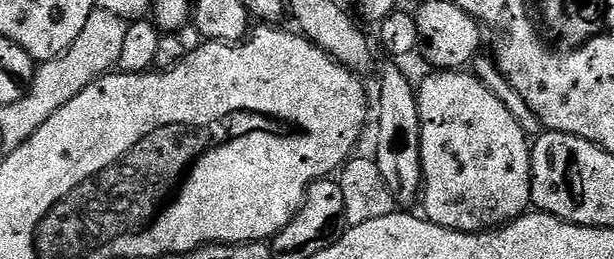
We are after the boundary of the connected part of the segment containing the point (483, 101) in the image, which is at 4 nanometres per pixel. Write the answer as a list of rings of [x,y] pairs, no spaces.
[[[433,71],[430,77],[420,86],[416,86],[417,106],[419,107],[419,123],[421,124],[421,195],[419,198],[420,208],[426,221],[432,225],[438,225],[444,229],[450,229],[456,233],[484,233],[490,229],[507,225],[511,221],[516,221],[530,208],[533,196],[531,195],[531,175],[533,174],[533,158],[531,156],[531,141],[525,136],[523,127],[519,127],[519,122],[515,120],[511,111],[479,83],[479,79],[469,71]]]

